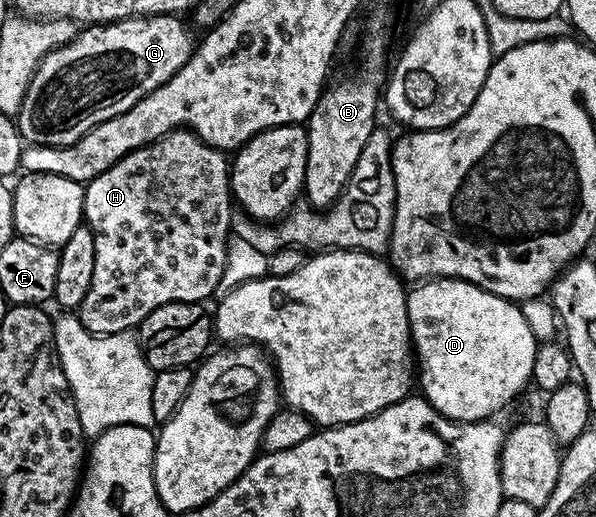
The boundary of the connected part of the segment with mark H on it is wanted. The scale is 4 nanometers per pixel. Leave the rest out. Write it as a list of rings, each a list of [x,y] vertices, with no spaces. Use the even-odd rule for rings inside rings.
[[[177,130],[169,132],[168,135],[163,136],[160,140],[155,140],[153,144],[145,144],[142,148],[135,148],[130,154],[126,154],[118,162],[114,162],[114,166],[110,166],[110,170],[106,170],[102,174],[98,174],[94,179],[88,181],[84,189],[84,214],[83,219],[86,221],[87,227],[91,228],[96,233],[96,241],[94,242],[94,278],[90,278],[90,290],[86,290],[86,298],[80,303],[78,315],[82,326],[88,331],[93,332],[95,336],[109,336],[115,332],[127,332],[135,329],[142,323],[148,315],[154,310],[158,310],[158,306],[166,306],[170,302],[190,302],[191,304],[198,304],[207,301],[207,296],[212,291],[217,291],[220,288],[220,280],[224,276],[224,267],[228,265],[228,242],[230,239],[230,231],[228,227],[232,224],[232,208],[234,209],[234,197],[230,187],[230,160],[221,149],[212,148],[210,145],[204,143],[195,132],[187,130]]]

